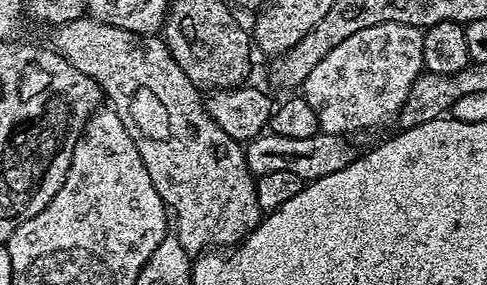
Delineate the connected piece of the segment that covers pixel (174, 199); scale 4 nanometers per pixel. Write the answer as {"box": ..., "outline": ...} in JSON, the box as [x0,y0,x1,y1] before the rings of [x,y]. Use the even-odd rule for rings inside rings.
{"box":[53,18,263,254],"outline":[[[82,18],[75,22],[67,22],[54,27],[53,51],[67,58],[75,70],[83,70],[87,78],[100,86],[104,99],[111,103],[119,122],[123,122],[123,130],[131,134],[131,142],[135,142],[135,150],[139,150],[139,158],[143,158],[143,166],[147,166],[147,174],[151,174],[151,182],[155,182],[155,190],[159,190],[159,198],[166,209],[177,219],[175,235],[190,254],[200,254],[210,250],[224,250],[236,246],[250,236],[263,219],[263,213],[257,197],[257,181],[253,171],[247,166],[247,158],[242,141],[231,138],[224,130],[219,130],[205,108],[202,93],[179,70],[179,62],[171,58],[171,50],[160,35],[140,36],[131,30],[119,30],[119,26],[107,26],[92,18]]]}

